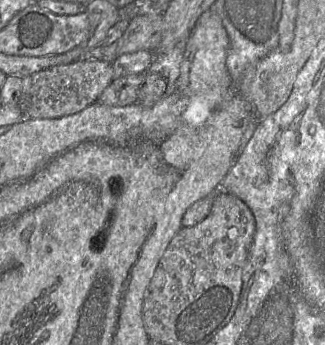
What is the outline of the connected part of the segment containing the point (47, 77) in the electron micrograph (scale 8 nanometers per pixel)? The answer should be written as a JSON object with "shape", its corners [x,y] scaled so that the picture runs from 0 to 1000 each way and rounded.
{"shape":[[[311,174],[231,177],[160,194],[68,226],[58,310],[71,345],[157,345],[234,330],[302,293],[348,235],[348,180]]]}

